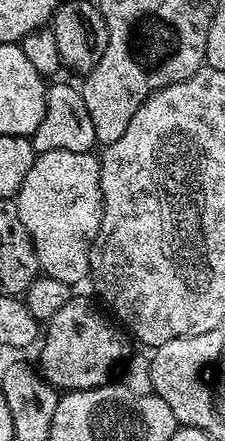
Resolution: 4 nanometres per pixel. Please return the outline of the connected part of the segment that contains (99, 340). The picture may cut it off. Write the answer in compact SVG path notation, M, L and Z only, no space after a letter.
M73 300L62 314L64 329L50 330L48 338L46 333L38 365L45 379L57 390L93 389L107 385L112 368L116 364L119 366L129 356L129 338L125 330L107 312L104 313L99 313L88 301Z

